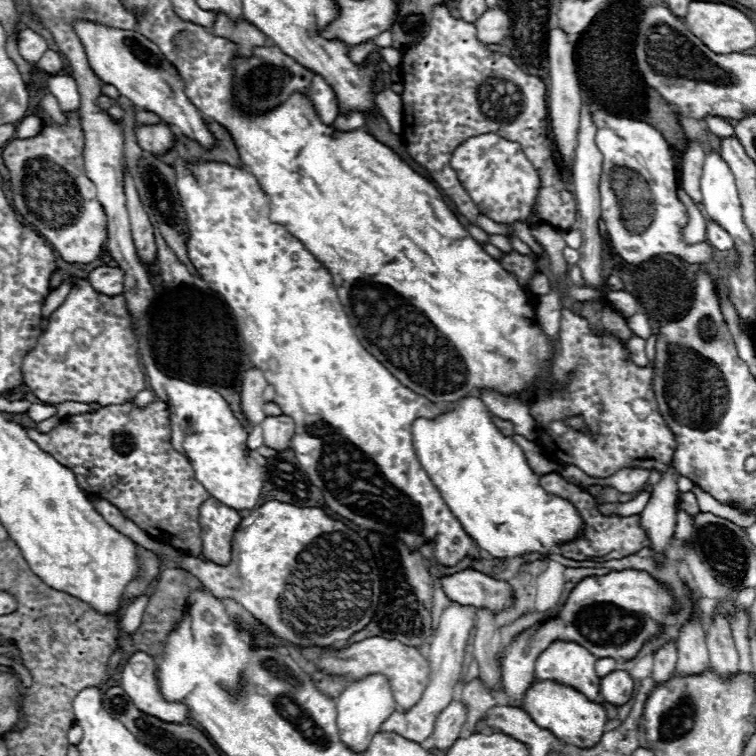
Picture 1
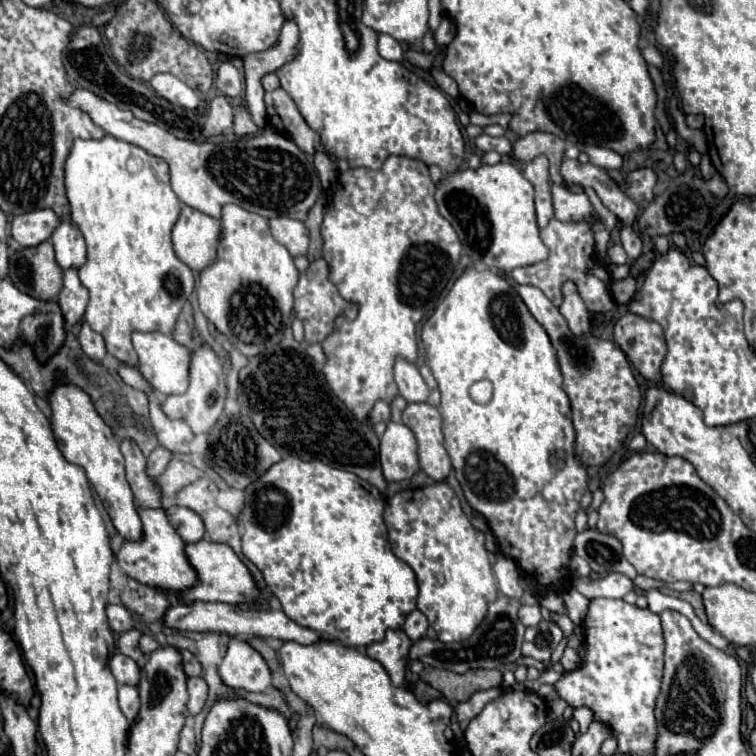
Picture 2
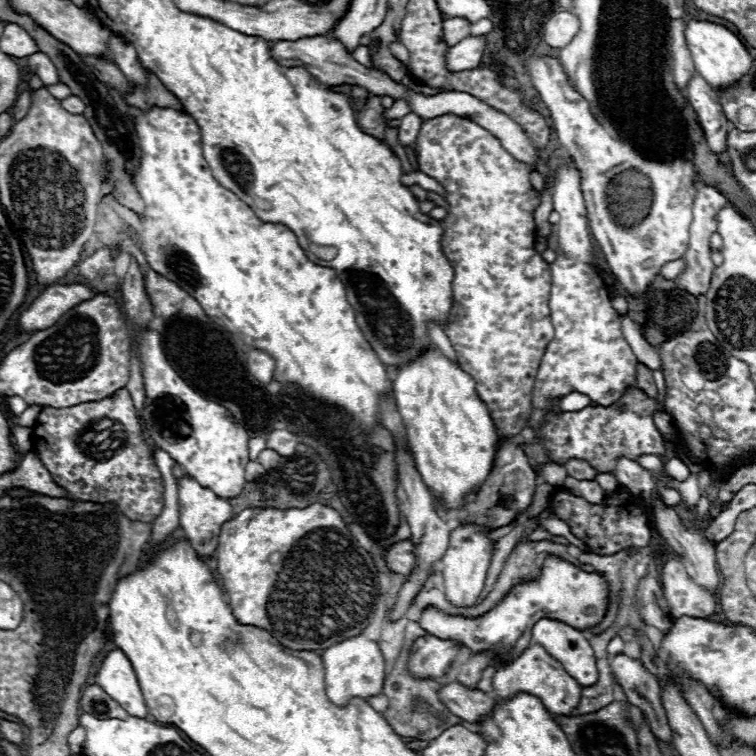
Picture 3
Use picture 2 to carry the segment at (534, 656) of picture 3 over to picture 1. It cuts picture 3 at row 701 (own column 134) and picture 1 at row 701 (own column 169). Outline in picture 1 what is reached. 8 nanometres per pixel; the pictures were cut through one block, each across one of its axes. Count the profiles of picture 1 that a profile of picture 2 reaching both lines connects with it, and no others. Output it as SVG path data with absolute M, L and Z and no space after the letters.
M536 678L524 694L522 710L530 712L530 716L534 716L534 722L538 726L554 732L554 736L558 736L558 740L562 740L564 744L572 744L572 746L580 746L580 748L594 746L600 740L600 736L604 732L604 724L606 724L606 710L600 704L590 702L578 690L574 690L566 684L558 684L554 680Z

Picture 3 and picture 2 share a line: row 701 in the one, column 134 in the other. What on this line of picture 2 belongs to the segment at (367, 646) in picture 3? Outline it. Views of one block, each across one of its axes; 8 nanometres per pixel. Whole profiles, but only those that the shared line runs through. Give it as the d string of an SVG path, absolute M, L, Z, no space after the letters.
M134 332L132 344L138 354L136 368L144 376L144 380L162 394L182 394L188 388L188 364L190 364L190 350L186 346L180 346L172 340L172 336L166 336L162 332Z

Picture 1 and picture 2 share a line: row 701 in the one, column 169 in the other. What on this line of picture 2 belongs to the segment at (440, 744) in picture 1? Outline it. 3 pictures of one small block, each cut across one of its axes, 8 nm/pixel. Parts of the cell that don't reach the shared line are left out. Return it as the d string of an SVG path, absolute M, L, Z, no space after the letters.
M158 446L150 456L148 456L148 462L146 462L146 470L148 470L148 476L156 478L160 476L164 470L166 470L166 464L170 460L170 452L162 446Z

